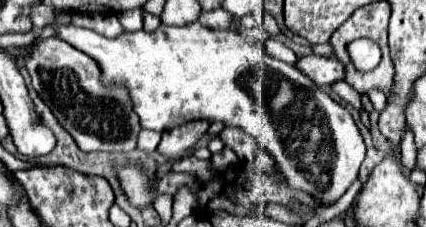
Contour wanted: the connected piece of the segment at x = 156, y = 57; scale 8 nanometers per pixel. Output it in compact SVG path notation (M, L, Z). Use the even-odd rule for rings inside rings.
M193 22L189 26L161 24L155 32L137 30L123 32L117 38L107 38L87 28L63 24L57 28L55 36L95 58L101 70L101 86L127 88L133 110L145 130L165 132L189 120L201 118L237 126L265 146L293 190L313 196L321 208L335 204L359 176L359 166L365 158L365 142L353 116L341 104L333 102L293 64L267 56L263 48L245 42L235 30L211 30Z

